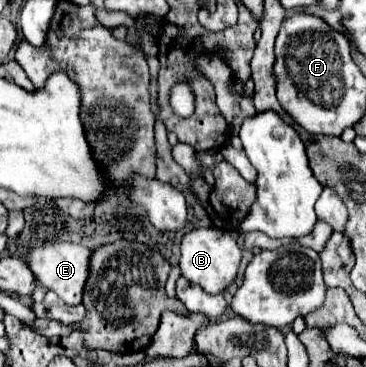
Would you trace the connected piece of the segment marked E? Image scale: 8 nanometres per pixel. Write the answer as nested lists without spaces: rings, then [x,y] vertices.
[[[60,242],[60,244],[42,246],[42,248],[32,248],[24,260],[28,268],[32,270],[32,274],[36,276],[36,280],[40,282],[40,286],[56,292],[66,304],[76,306],[82,302],[82,290],[88,278],[88,254],[90,252],[92,250],[88,250],[86,246],[72,244],[72,242]]]

